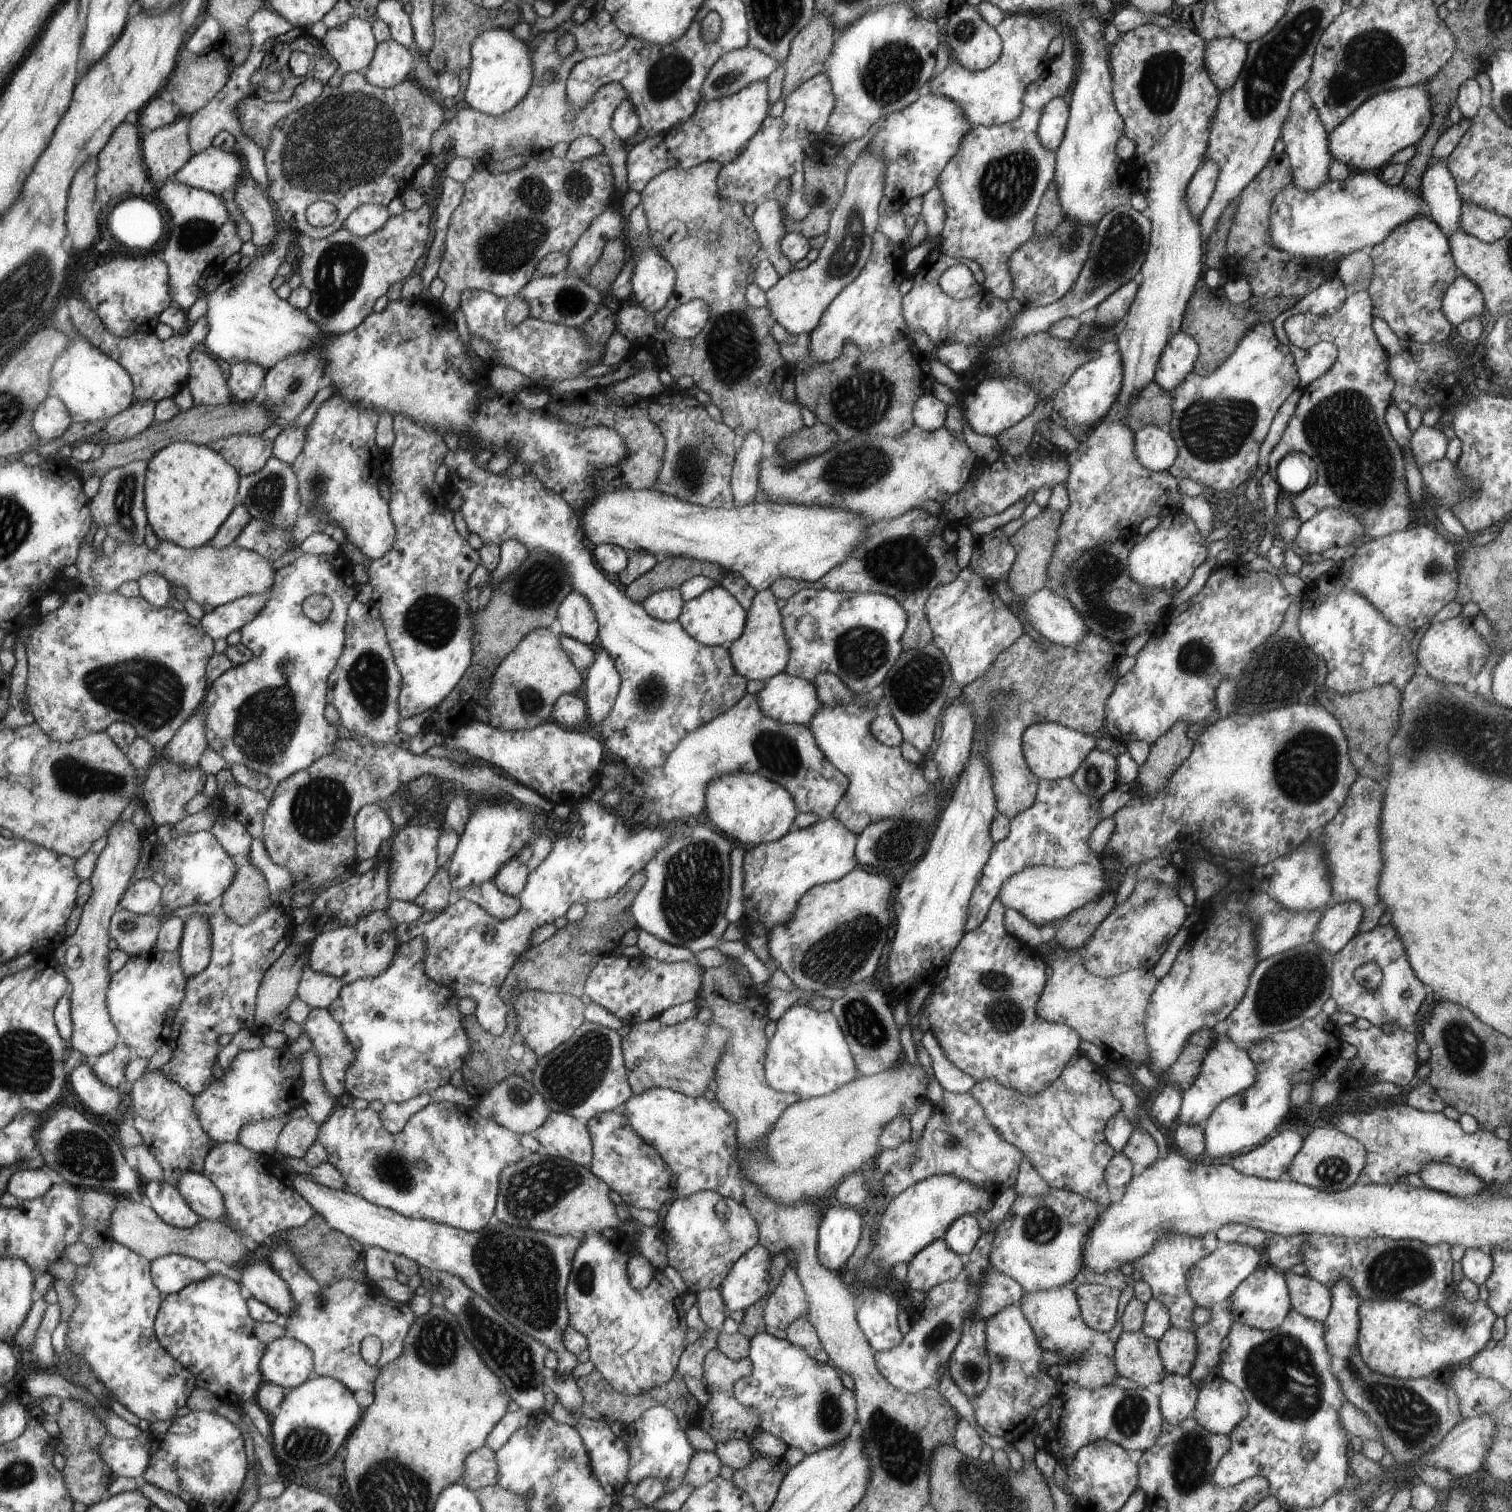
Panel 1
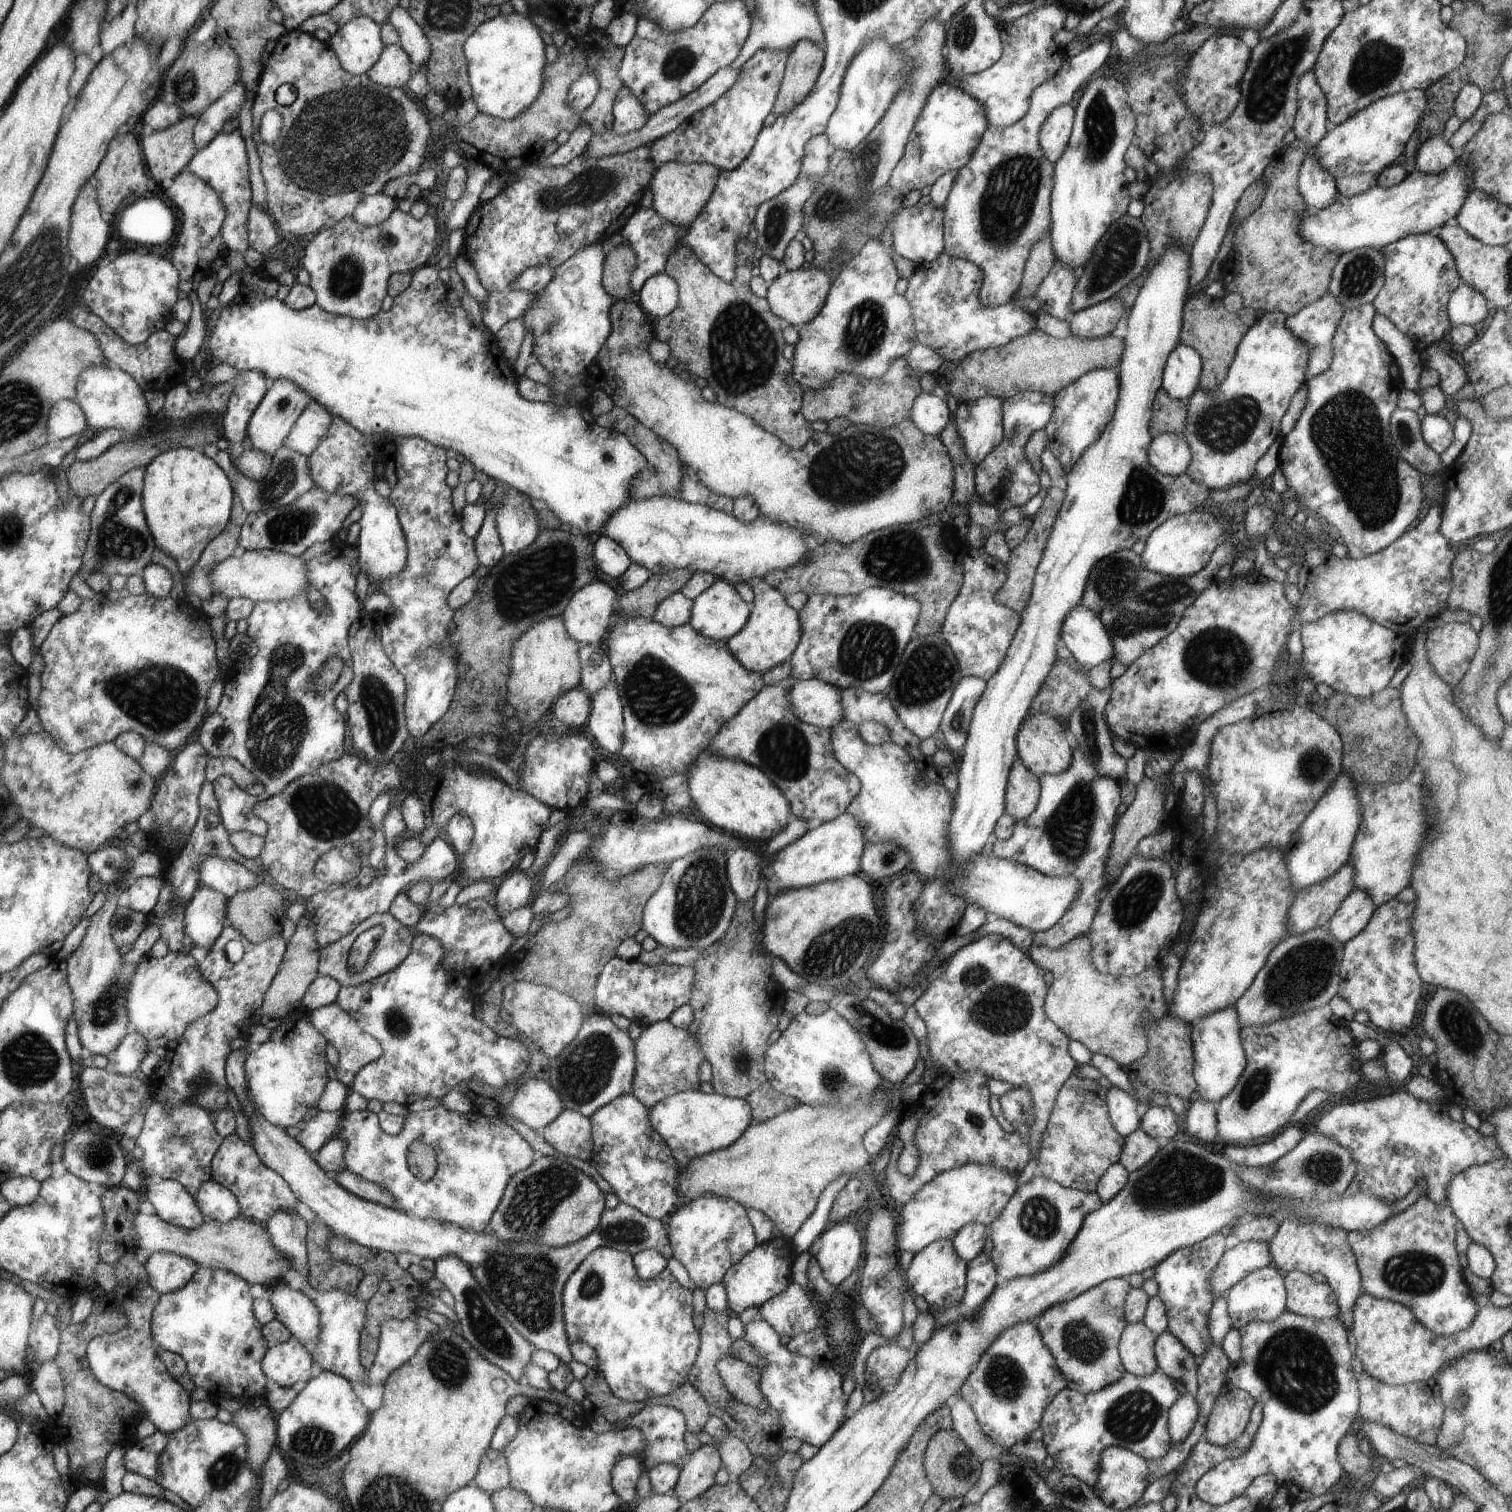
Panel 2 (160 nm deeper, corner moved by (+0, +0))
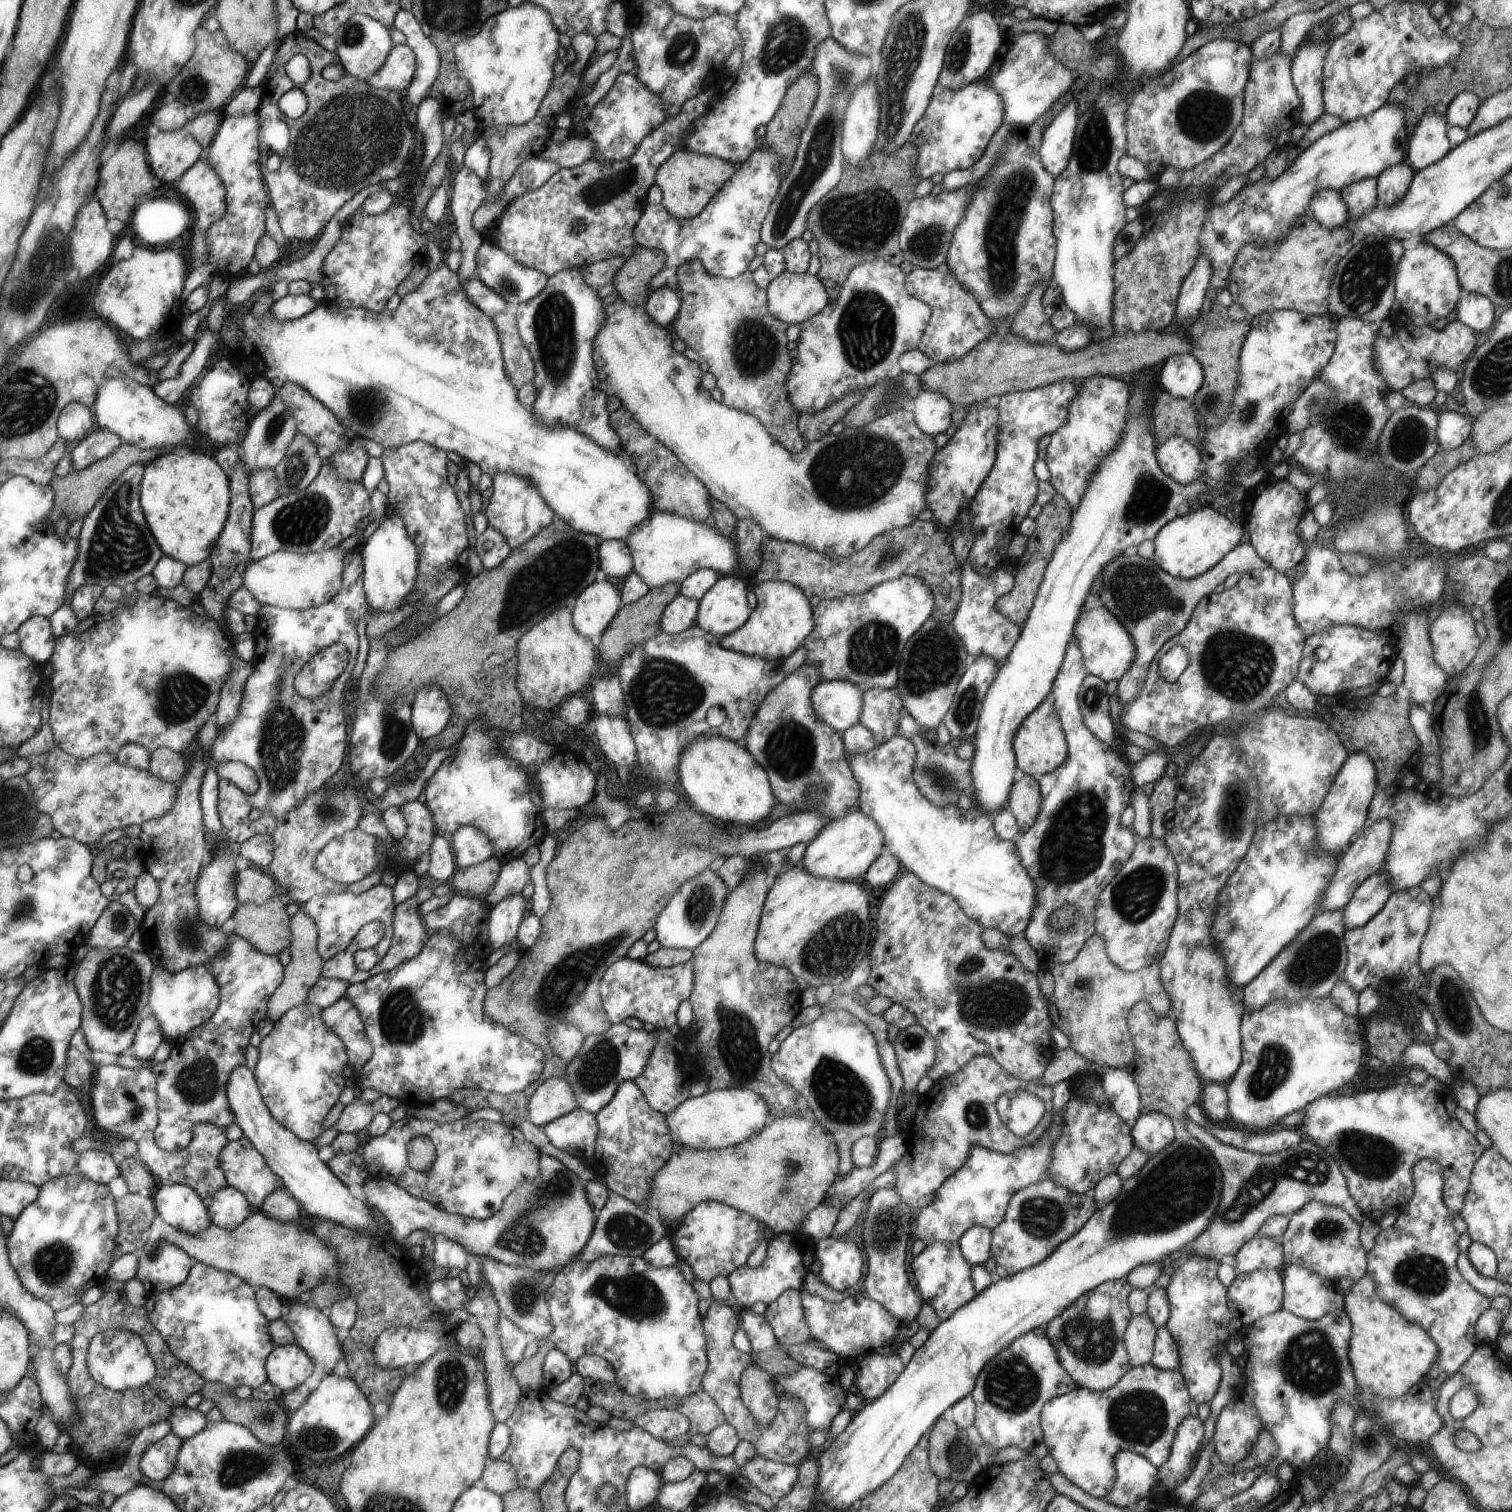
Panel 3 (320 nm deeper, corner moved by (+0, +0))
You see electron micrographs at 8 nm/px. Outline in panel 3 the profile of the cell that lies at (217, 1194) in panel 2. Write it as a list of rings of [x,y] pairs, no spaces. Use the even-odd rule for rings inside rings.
[[[232,1186],[223,1188],[208,1205],[214,1225],[229,1231],[238,1228],[254,1212],[243,1192]]]

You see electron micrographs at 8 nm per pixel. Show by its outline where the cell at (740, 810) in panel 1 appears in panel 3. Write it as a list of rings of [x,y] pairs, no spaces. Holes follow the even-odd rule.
[[[711,736],[694,739],[679,762],[679,782],[694,804],[694,809],[726,825],[757,825],[770,816],[777,799],[771,789],[767,771],[739,741]]]

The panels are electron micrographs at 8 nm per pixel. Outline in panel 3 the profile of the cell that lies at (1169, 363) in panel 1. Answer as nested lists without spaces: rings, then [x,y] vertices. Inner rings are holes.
[[[1190,353],[1174,355],[1157,368],[1159,389],[1168,391],[1176,398],[1192,398],[1204,384],[1200,362]]]

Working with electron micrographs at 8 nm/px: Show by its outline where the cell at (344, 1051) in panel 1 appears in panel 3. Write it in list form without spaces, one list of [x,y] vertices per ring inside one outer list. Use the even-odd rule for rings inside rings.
[[[344,996],[323,1009],[325,1023],[344,1040],[352,1070],[357,1075],[360,1068],[371,1059],[374,1046],[366,1033],[366,1024],[352,999]]]

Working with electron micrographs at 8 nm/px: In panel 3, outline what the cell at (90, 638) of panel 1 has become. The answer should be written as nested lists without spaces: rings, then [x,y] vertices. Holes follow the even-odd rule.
[[[156,594],[132,598],[131,602],[125,602],[122,608],[102,615],[96,613],[88,619],[80,621],[74,631],[66,636],[56,638],[55,654],[51,656],[50,660],[54,664],[54,672],[49,679],[51,684],[49,724],[57,747],[77,759],[87,759],[100,753],[118,756],[120,750],[130,743],[147,748],[149,753],[160,747],[166,747],[176,752],[188,750],[188,746],[194,742],[200,729],[218,710],[222,690],[233,671],[235,650],[231,638],[227,628],[222,628],[218,621],[200,611],[196,604],[183,606],[177,601],[163,599]]]

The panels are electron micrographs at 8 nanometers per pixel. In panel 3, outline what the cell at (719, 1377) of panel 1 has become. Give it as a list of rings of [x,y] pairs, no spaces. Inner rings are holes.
[[[752,1363],[742,1371],[739,1389],[743,1403],[755,1420],[771,1426],[778,1414],[775,1378],[771,1373]]]

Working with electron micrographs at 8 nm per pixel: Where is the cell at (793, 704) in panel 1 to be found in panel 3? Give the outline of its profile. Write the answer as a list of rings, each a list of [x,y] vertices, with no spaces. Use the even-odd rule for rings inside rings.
[[[849,680],[824,681],[812,691],[813,709],[838,732],[856,726],[863,714],[864,694]]]

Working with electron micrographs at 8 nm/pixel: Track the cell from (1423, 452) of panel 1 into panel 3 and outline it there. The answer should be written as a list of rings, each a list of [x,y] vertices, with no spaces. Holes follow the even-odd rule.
[[[1462,409],[1442,412],[1436,429],[1440,450],[1454,450],[1462,446],[1473,429],[1472,419]]]

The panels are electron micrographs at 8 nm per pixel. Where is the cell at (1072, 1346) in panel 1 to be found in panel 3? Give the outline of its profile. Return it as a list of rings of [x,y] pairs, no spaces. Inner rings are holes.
[[[1124,1278],[1103,1282],[1100,1288],[1102,1290],[1092,1290],[1086,1294],[1086,1306],[1080,1308],[1080,1302],[1076,1302],[1044,1327],[1064,1370],[1078,1387],[1093,1391],[1112,1388],[1132,1368],[1124,1333],[1134,1316],[1127,1303],[1127,1296],[1133,1286]]]

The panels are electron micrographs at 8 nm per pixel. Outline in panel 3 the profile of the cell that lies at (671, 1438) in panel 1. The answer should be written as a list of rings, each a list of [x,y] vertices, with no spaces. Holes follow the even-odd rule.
[[[670,1409],[648,1411],[636,1417],[634,1424],[663,1441],[674,1438],[674,1436],[689,1434],[691,1430],[691,1421],[688,1420],[688,1417]]]

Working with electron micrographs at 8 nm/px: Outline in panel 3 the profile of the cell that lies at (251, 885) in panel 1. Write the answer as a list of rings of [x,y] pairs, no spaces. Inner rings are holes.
[[[279,888],[275,896],[263,905],[242,903],[237,906],[233,917],[236,922],[234,934],[249,941],[257,950],[265,955],[279,956],[284,948],[290,948],[292,936],[290,919],[286,913],[287,900],[284,891]]]

